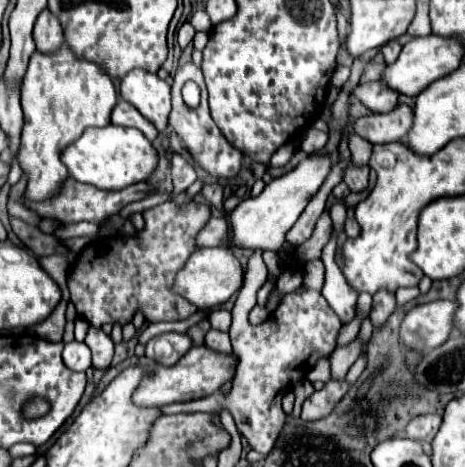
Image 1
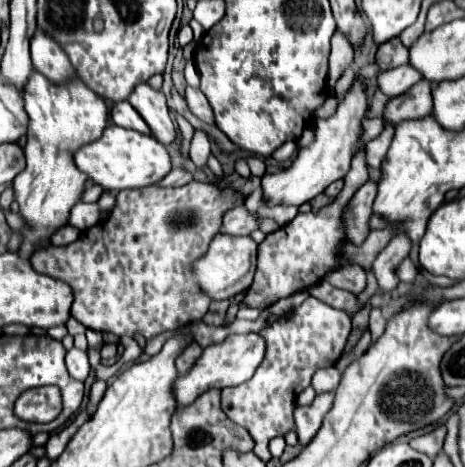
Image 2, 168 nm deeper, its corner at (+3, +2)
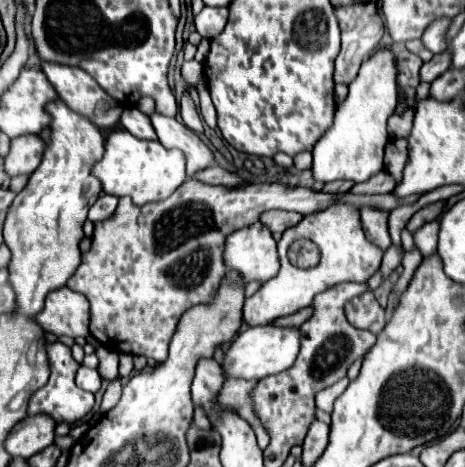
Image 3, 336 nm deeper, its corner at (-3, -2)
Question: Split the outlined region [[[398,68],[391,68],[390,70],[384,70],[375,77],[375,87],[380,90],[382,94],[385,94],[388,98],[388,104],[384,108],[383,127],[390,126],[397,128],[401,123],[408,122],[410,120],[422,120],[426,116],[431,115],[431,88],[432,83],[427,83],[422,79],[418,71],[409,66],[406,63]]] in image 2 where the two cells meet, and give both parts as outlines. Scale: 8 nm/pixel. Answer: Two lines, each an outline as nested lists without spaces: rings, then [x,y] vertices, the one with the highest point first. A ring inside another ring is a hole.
[[[409,63],[397,67],[380,72],[374,79],[377,90],[391,99],[401,96],[413,84],[417,84],[422,79],[419,72],[410,67]]]
[[[421,79],[413,84],[401,96],[388,100],[384,108],[383,127],[397,128],[401,123],[410,120],[422,120],[431,115],[431,88],[433,84]]]

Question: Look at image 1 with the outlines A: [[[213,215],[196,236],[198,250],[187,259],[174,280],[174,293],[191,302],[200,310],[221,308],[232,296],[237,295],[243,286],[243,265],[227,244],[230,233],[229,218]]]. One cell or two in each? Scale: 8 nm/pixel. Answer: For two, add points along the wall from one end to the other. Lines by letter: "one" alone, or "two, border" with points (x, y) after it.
A: two, border (226, 244), (212, 246), (199, 248)

